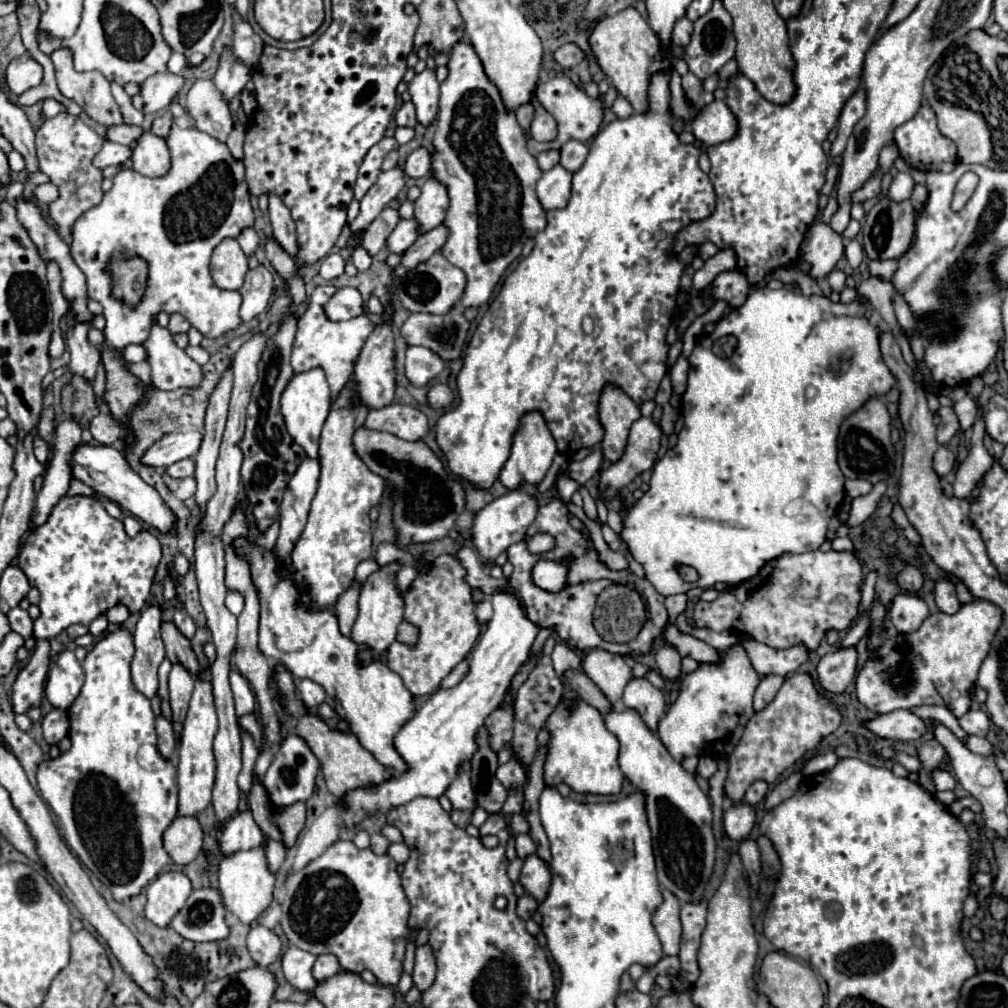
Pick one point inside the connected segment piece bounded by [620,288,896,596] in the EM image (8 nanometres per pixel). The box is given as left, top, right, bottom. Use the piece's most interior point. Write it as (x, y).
(754, 474)

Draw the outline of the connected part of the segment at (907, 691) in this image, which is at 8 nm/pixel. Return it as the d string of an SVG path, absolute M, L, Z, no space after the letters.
M986 600L964 604L956 614L930 614L916 632L884 638L856 678L856 696L874 714L912 710L916 706L946 706L956 718L970 710L968 690L976 684L982 660L1002 622L1002 610Z

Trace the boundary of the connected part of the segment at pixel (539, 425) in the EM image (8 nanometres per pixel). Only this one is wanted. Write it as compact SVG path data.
M532 410L528 414L524 414L520 418L520 424L518 424L518 430L512 438L512 450L510 450L510 458L506 460L506 464L502 466L500 470L500 482L508 488L508 490L514 490L520 486L520 482L530 482L530 484L540 484L556 456L558 448L556 448L556 442L546 426L546 420L544 416L538 412L538 410Z

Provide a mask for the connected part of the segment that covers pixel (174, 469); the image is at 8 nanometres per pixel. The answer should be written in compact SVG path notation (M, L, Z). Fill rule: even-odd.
M192 458L174 462L172 466L166 468L166 474L172 476L172 478L186 478L186 476L192 476L192 474L194 474L194 462L192 462Z

